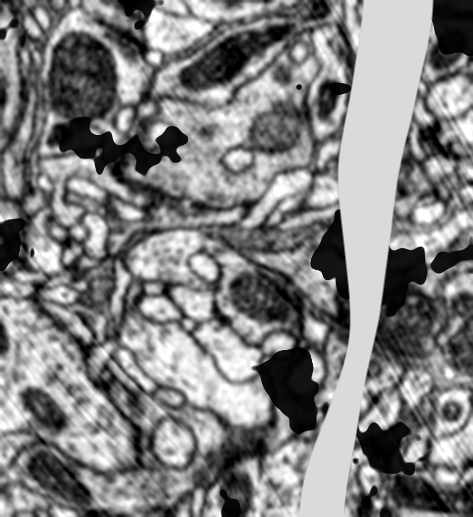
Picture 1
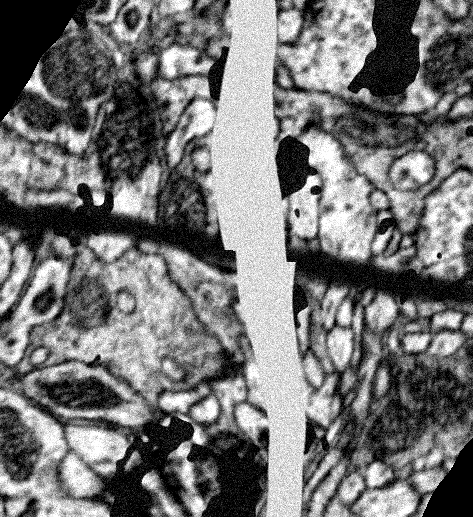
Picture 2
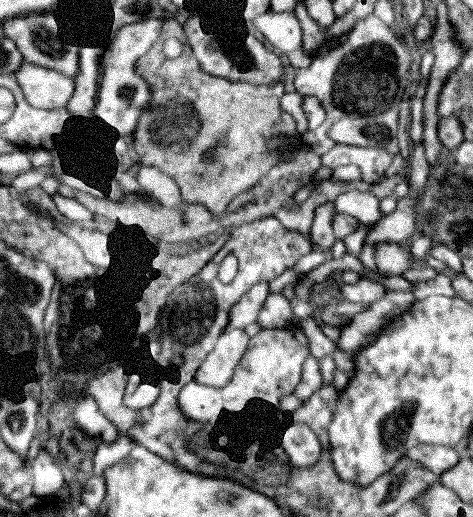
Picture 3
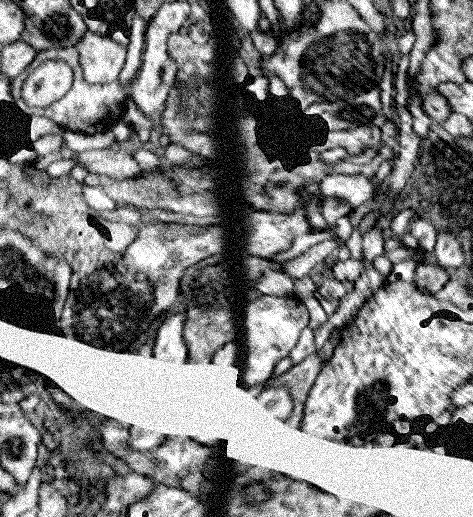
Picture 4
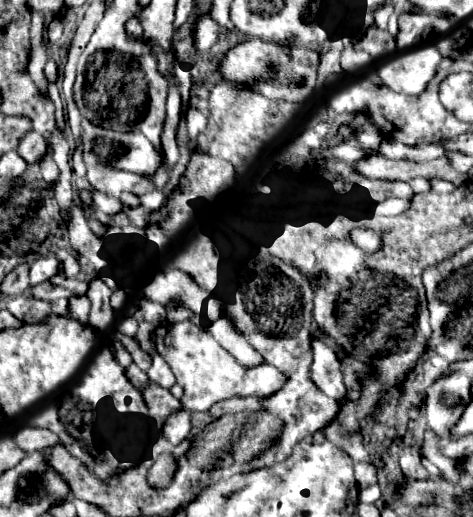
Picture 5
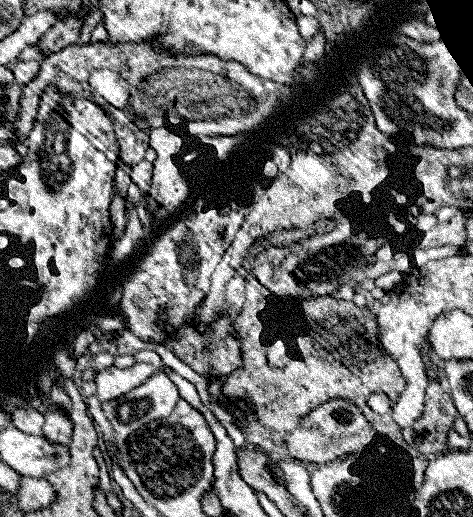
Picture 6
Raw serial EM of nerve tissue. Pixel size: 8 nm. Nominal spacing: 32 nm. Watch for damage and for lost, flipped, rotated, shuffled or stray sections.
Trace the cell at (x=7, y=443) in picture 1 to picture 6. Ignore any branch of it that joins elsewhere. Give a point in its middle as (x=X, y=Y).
(x=8, y=155)

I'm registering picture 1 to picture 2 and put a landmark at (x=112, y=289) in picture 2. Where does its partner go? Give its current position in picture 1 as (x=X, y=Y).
(x=261, y=157)

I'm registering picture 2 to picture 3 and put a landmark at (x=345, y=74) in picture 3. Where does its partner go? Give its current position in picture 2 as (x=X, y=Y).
(x=209, y=467)

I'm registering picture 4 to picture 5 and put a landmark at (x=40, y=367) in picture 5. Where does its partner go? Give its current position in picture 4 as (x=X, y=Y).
(x=419, y=335)

